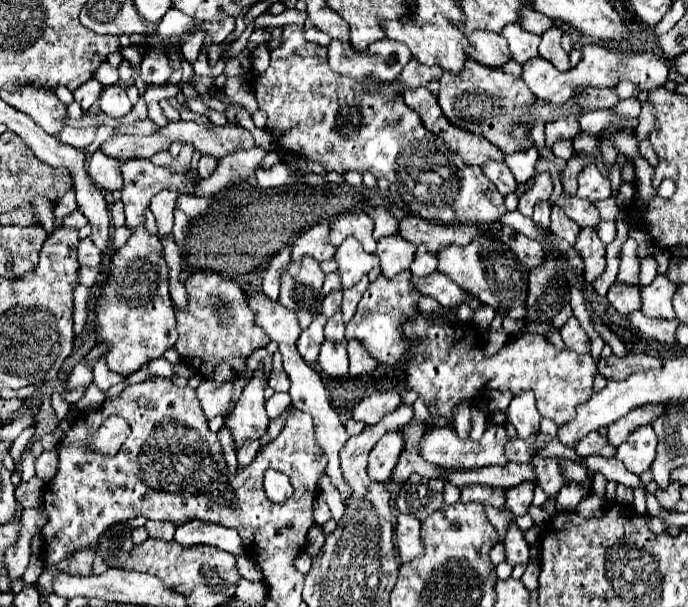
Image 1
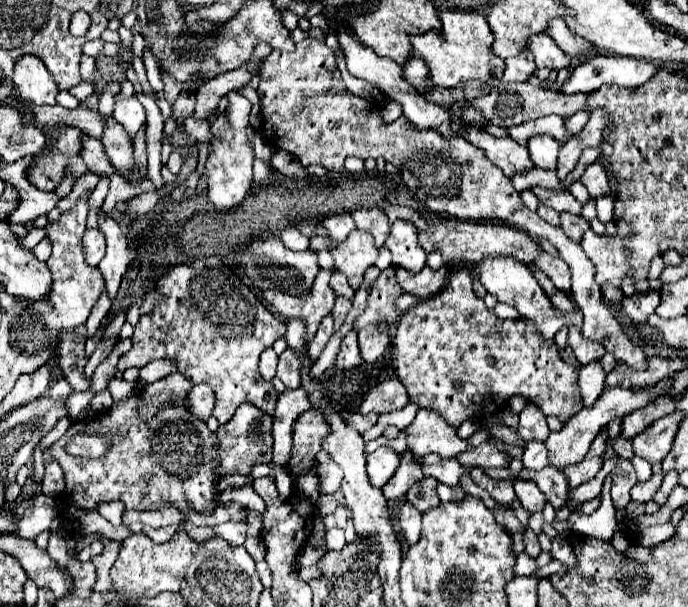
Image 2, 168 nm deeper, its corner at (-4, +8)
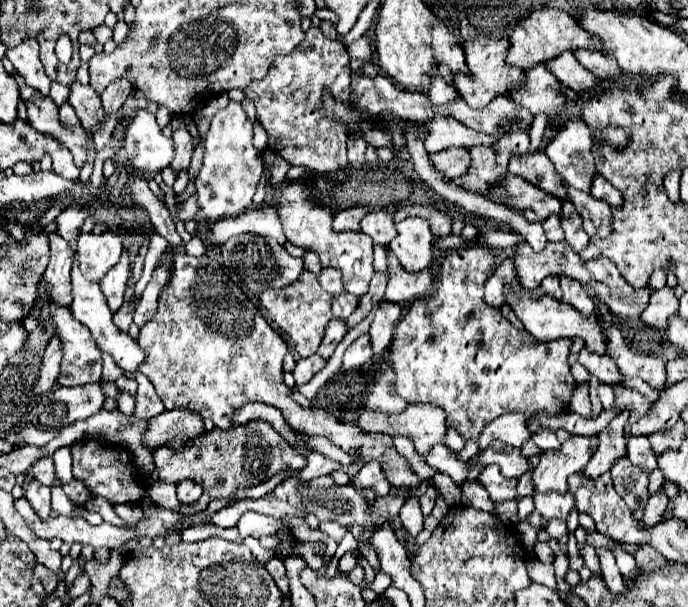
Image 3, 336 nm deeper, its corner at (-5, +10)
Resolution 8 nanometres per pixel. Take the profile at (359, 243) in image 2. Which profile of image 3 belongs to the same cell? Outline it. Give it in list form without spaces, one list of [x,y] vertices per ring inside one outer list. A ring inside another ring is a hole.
[[[294,180],[278,198],[278,216],[282,220],[284,234],[288,242],[312,250],[318,254],[324,268],[336,268],[342,272],[344,290],[354,296],[364,296],[368,292],[370,278],[374,274],[372,266],[372,240],[364,232],[334,232],[332,230],[332,214],[326,208],[320,208],[308,184],[304,180]]]

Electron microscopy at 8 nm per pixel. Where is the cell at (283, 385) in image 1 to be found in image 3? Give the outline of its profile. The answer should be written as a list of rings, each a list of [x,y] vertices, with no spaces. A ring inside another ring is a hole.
[[[312,354],[308,358],[300,358],[296,362],[296,368],[294,368],[294,378],[296,378],[296,386],[302,386],[302,384],[308,384],[322,368],[326,366],[326,360],[318,354]]]

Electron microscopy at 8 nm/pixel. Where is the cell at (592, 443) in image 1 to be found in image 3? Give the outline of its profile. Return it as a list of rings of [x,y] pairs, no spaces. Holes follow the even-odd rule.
[[[646,436],[628,438],[628,458],[632,464],[640,466],[646,472],[652,472],[656,468],[656,454]]]

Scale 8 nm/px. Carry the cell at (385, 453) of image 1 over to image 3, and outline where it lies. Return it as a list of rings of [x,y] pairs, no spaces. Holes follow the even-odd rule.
[[[372,460],[370,464],[364,464],[364,468],[360,468],[360,472],[352,478],[352,486],[356,490],[372,488],[376,496],[388,496],[392,490],[392,486],[382,476],[382,468],[376,460]]]

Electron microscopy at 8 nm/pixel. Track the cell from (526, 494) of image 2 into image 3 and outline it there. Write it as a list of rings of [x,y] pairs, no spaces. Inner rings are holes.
[[[552,492],[552,494],[534,494],[534,504],[536,504],[536,510],[544,518],[566,520],[570,516],[570,512],[576,510],[574,496],[570,492],[566,492],[564,496],[560,496],[556,492]]]

